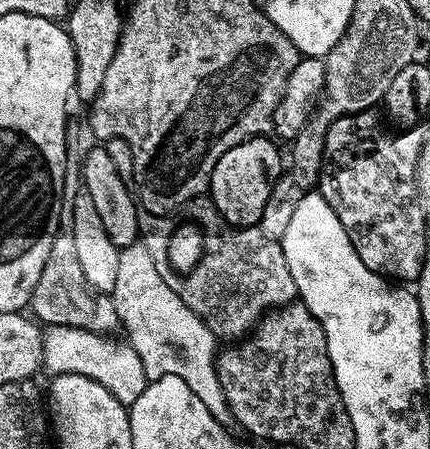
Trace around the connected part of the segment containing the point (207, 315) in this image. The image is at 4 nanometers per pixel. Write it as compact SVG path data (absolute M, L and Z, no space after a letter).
M211 203L208 223L204 223L204 227L212 231L212 271L166 273L166 261L160 259L158 273L162 281L166 281L166 285L170 285L170 289L174 289L174 293L178 293L178 297L182 297L182 301L198 313L217 340L240 341L267 312L284 307L297 298L294 277L290 277L290 265L286 265L279 242L266 237L259 226L234 227Z

